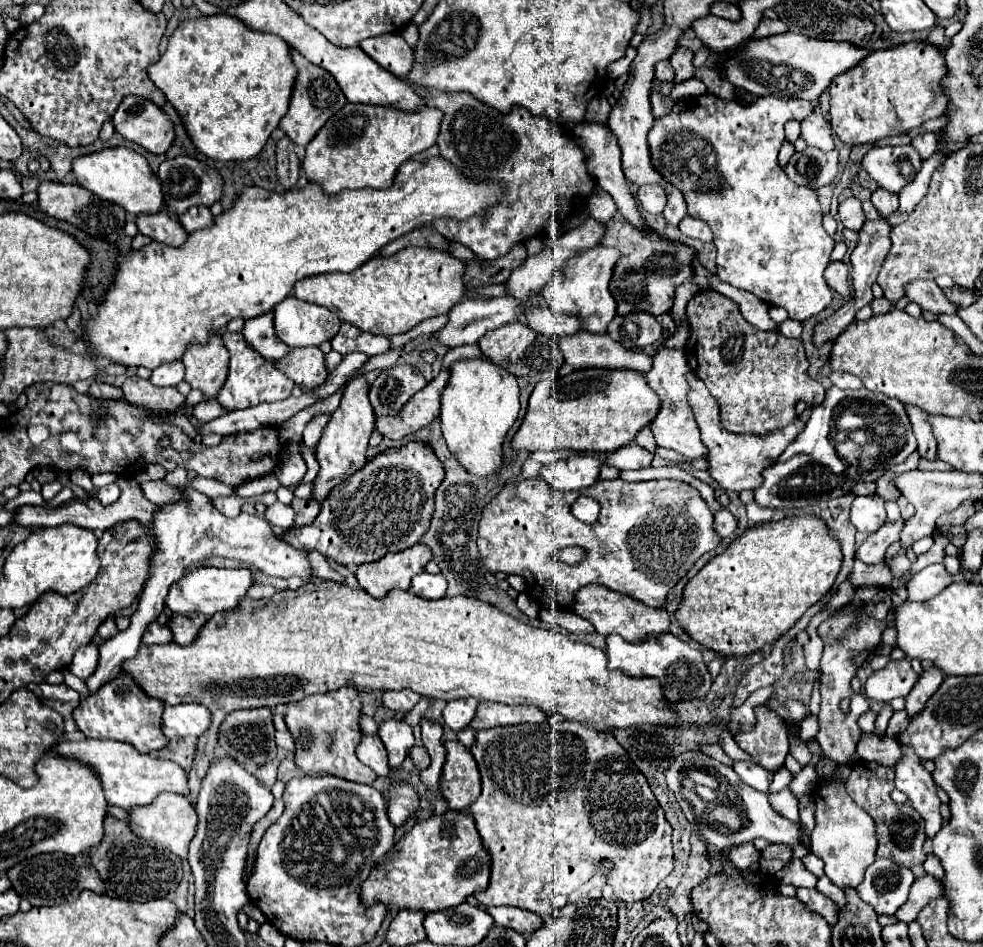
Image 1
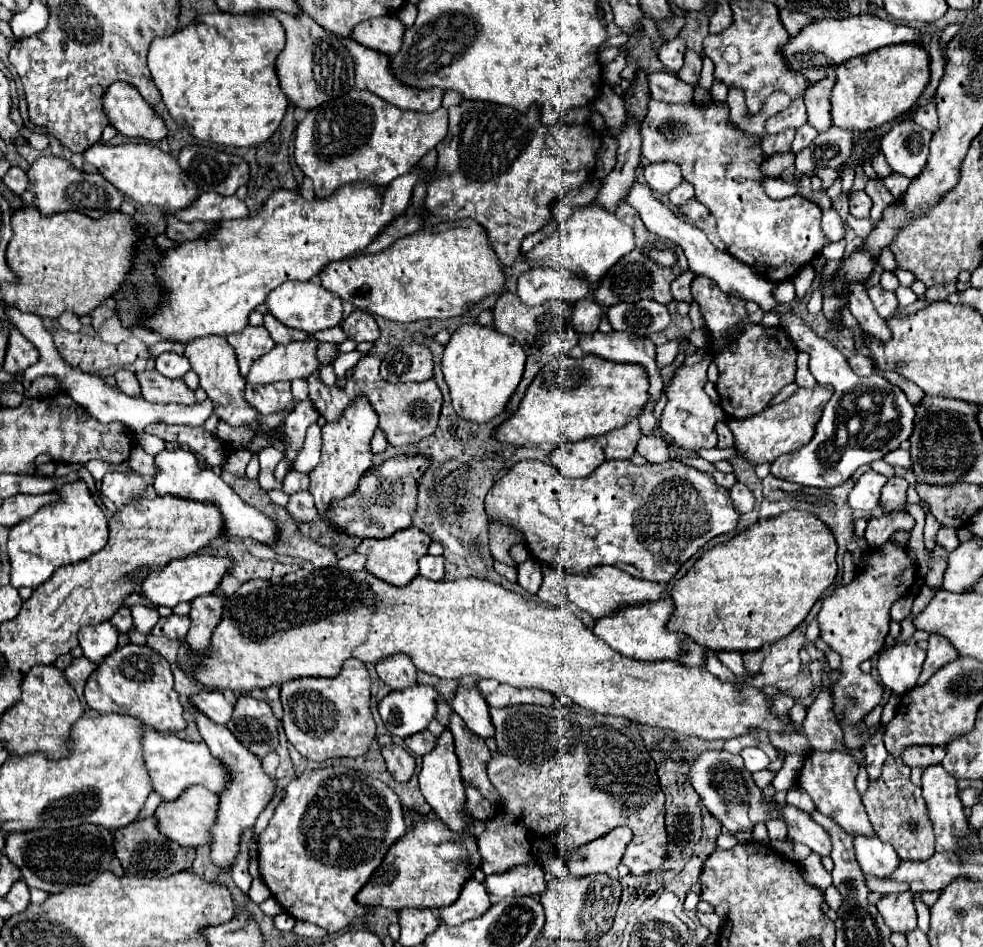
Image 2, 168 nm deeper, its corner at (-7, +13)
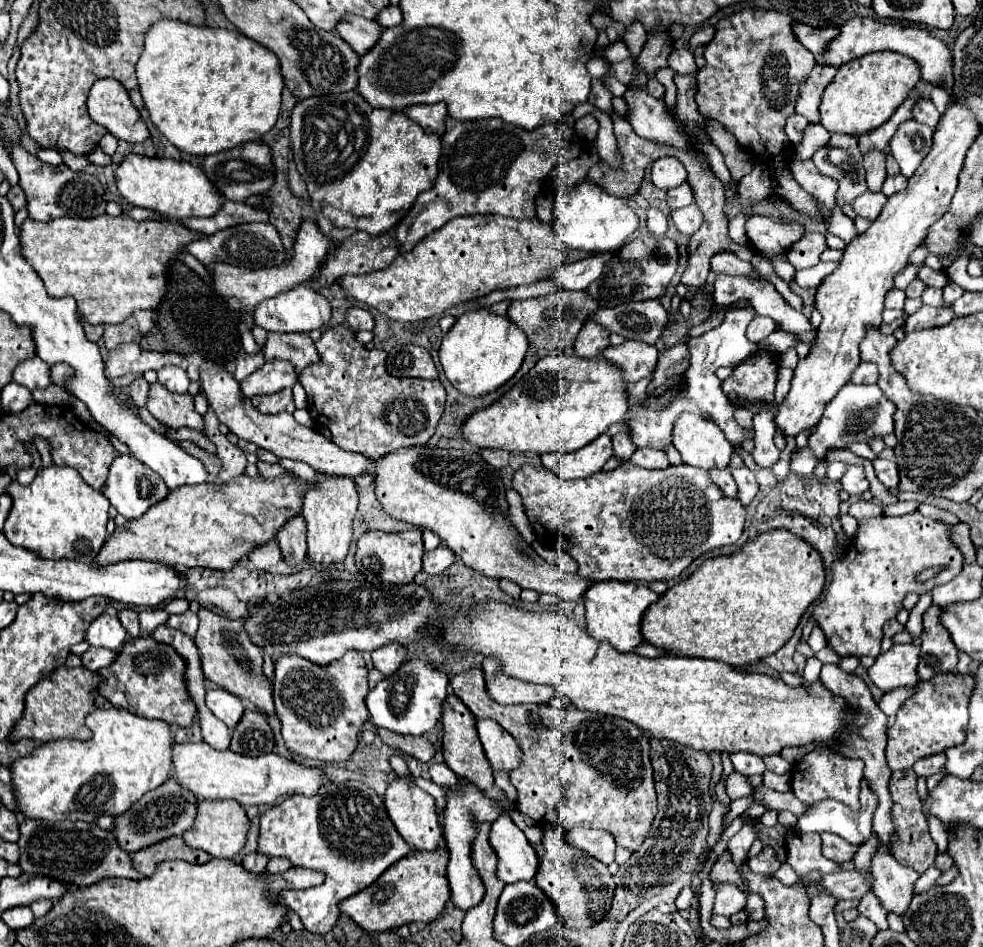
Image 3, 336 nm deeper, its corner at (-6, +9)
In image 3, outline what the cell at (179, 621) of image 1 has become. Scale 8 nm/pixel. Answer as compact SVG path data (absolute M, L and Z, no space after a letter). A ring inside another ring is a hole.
M205 607L199 609L199 631L195 635L195 643L201 653L203 673L217 687L237 695L239 699L249 701L257 711L265 715L273 715L273 689L269 679L263 675L263 653L259 653L257 645L251 643L249 635L243 631L241 621L225 619Z

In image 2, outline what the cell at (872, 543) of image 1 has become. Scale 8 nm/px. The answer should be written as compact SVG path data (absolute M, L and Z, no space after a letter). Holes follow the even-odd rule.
M902 477L888 479L888 485L884 487L884 493L882 493L882 499L880 499L882 515L908 513L906 511L906 505L908 505L906 491L908 491L908 483Z

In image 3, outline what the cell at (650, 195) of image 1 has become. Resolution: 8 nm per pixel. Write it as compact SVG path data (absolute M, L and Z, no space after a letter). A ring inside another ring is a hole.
M661 157L653 163L653 171L651 171L651 181L659 187L659 189L673 189L681 183L687 181L687 171L683 167L683 163L677 157Z

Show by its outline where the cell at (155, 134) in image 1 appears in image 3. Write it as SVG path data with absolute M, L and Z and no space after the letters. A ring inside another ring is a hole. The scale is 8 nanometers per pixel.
M97 79L87 97L89 115L95 123L105 125L111 135L129 143L149 139L149 129L139 111L131 105L127 91L115 79Z

